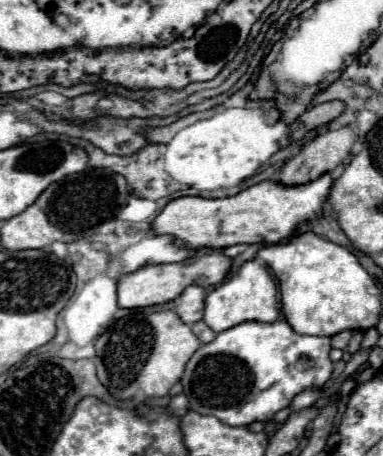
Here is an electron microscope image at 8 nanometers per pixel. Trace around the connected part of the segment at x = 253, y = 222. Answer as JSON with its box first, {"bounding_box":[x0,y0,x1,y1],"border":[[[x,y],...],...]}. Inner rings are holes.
{"bounding_box":[153,174,333,248],"border":[[[329,174],[319,176],[317,180],[311,180],[307,184],[299,184],[299,186],[285,186],[279,182],[261,182],[255,184],[247,190],[241,190],[235,196],[229,198],[199,198],[199,196],[185,196],[185,198],[177,198],[171,200],[165,210],[155,218],[153,222],[153,232],[155,234],[173,234],[177,240],[181,240],[185,246],[189,248],[223,248],[223,246],[233,246],[233,244],[277,244],[281,240],[285,240],[287,236],[293,234],[293,230],[307,222],[307,220],[315,220],[321,210],[323,210],[323,200],[329,196],[329,188],[333,184],[333,178]]]}

